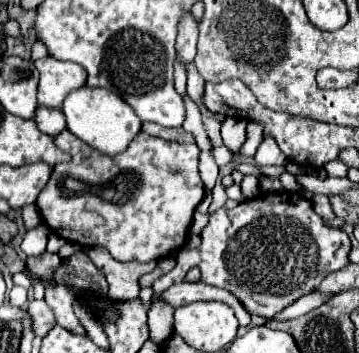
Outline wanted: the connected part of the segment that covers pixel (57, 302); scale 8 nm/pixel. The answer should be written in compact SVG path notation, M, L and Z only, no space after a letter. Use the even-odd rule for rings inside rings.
M54 286L54 288L48 288L48 294L46 294L46 302L52 304L52 310L56 312L56 318L58 318L58 324L62 328L66 328L68 332L72 334L86 334L86 330L82 328L82 324L78 322L78 318L74 316L72 312L72 302L74 302L74 294L66 288L66 286Z

